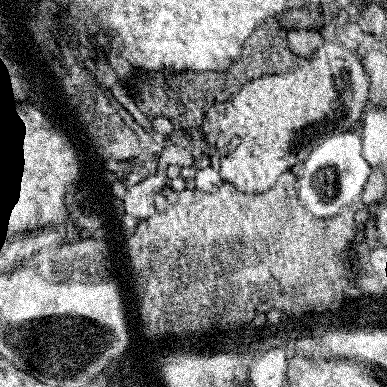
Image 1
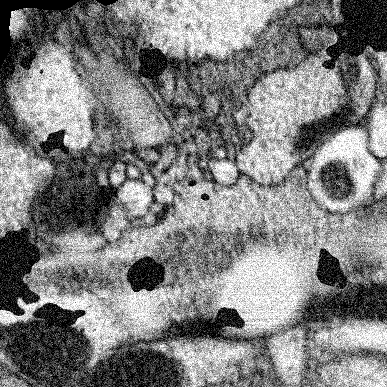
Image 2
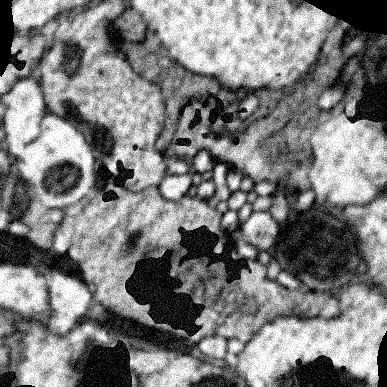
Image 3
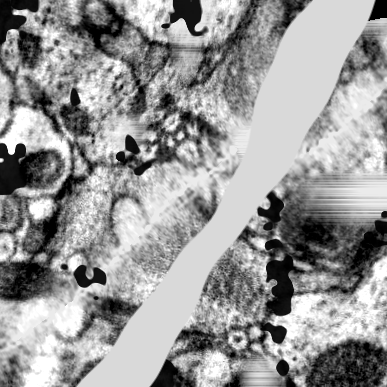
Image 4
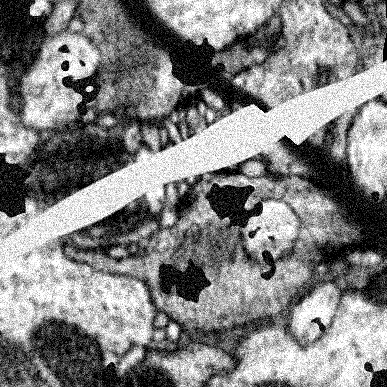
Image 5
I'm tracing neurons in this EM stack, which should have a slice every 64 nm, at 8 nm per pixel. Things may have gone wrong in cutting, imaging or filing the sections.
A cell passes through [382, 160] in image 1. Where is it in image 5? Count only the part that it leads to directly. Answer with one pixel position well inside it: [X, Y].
[373, 138]

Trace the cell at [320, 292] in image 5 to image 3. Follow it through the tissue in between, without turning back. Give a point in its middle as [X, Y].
[68, 297]

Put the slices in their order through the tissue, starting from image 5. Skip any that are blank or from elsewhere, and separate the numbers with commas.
5, 4, 3, 2, 1

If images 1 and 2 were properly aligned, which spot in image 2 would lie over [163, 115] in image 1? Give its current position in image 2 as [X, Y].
[184, 105]

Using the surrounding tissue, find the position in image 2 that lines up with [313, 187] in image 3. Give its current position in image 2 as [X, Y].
[87, 147]

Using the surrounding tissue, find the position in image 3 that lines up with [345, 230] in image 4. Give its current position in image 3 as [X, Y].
[328, 249]

